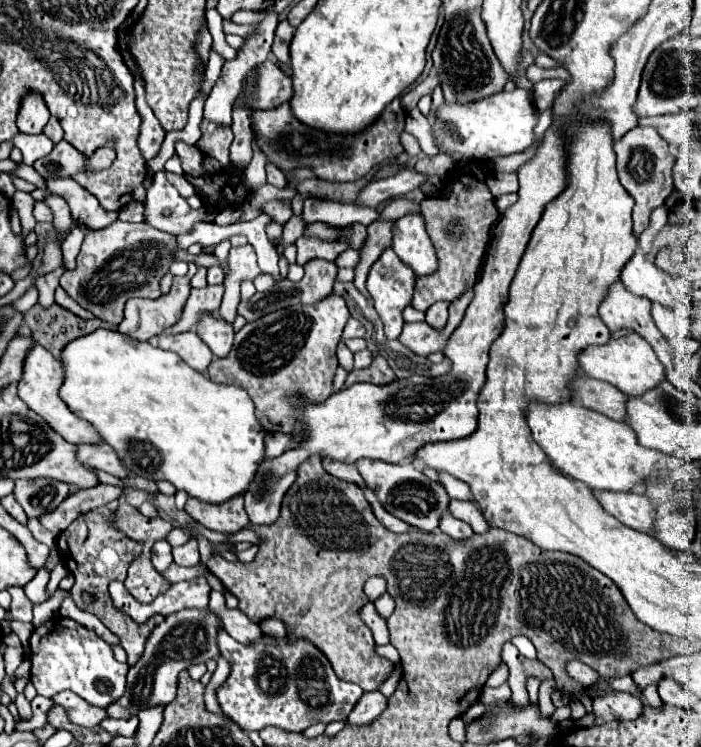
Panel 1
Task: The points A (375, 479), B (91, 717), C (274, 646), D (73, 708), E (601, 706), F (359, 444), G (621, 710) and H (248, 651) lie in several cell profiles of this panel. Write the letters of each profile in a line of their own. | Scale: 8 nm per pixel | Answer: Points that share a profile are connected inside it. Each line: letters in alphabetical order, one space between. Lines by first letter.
A
B D
C H
E G
F

